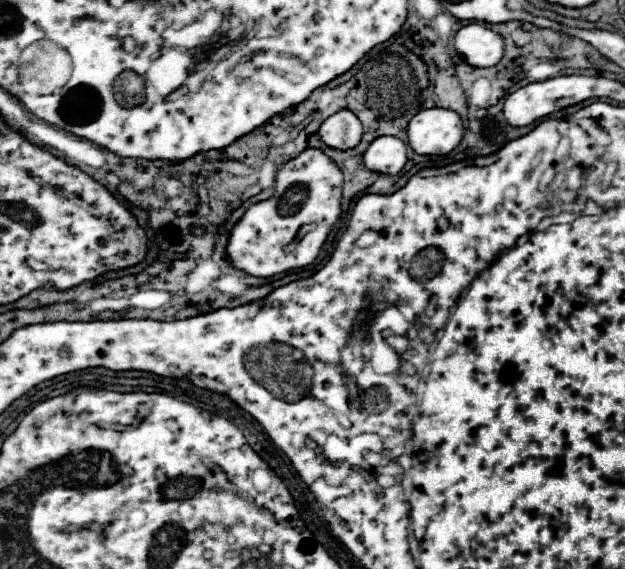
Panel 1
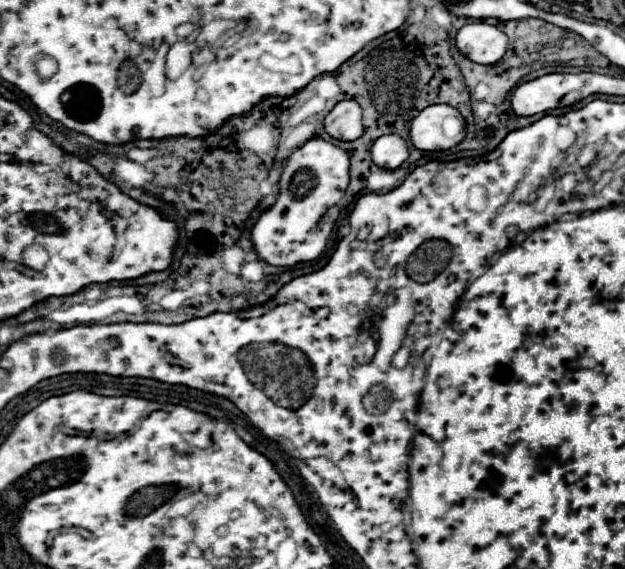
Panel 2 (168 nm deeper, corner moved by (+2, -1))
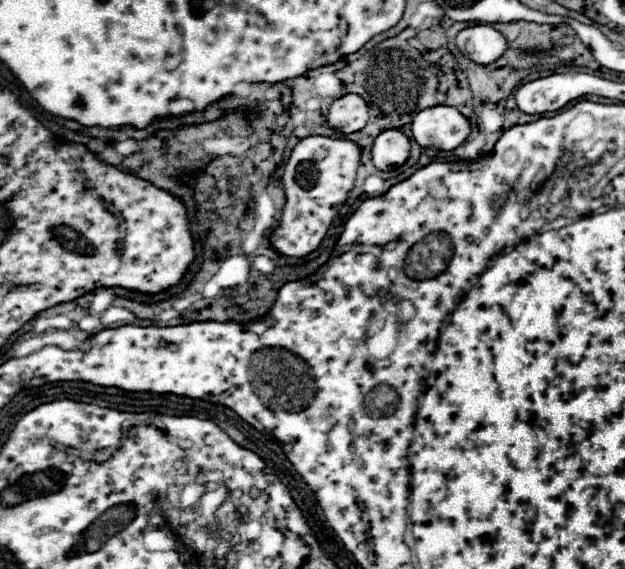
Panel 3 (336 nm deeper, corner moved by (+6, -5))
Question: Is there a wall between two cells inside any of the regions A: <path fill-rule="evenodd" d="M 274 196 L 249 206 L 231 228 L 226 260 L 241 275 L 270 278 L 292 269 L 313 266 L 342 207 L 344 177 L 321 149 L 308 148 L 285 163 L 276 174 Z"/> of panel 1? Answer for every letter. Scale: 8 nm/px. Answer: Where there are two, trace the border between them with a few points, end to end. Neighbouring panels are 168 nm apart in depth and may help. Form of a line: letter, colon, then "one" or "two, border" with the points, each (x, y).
A: one

